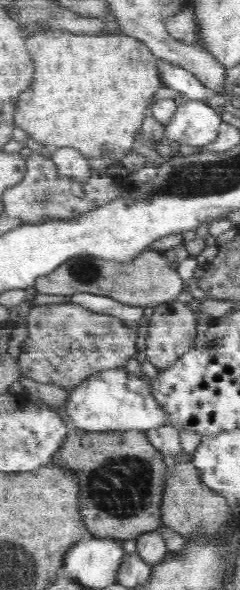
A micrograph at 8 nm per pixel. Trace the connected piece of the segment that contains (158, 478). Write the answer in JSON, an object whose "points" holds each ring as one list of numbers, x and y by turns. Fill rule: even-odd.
{"points":[[71,427,52,463,70,469,78,477,80,515,84,515,89,537,127,540,154,532,162,525,161,501,168,457,148,441,145,431,84,431],[85,433,91,437,89,448,80,443]]}

